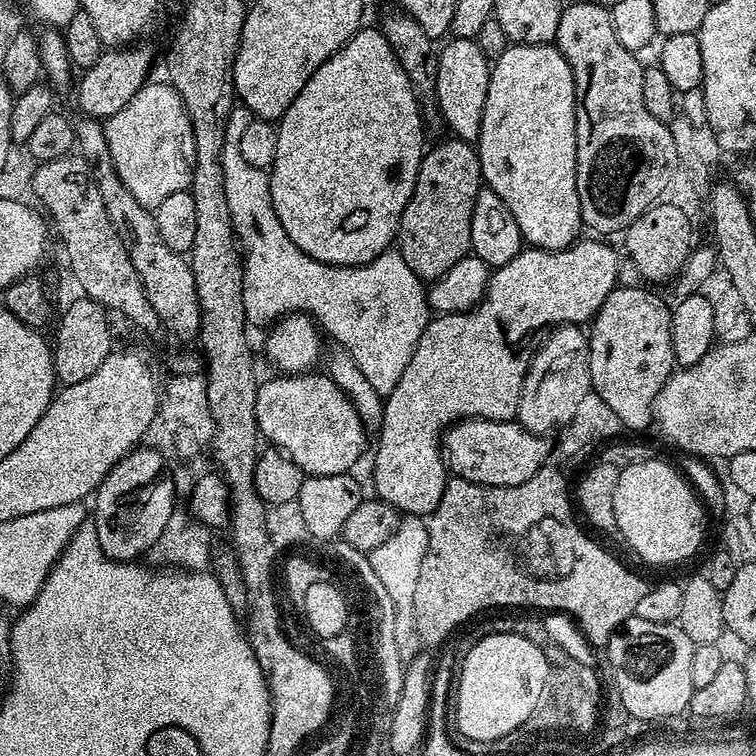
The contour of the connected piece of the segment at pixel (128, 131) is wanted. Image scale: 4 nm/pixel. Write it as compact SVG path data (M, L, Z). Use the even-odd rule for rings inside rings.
M167 82L144 84L138 90L138 94L134 94L134 98L130 98L130 102L126 102L122 110L118 110L118 114L107 117L102 125L117 176L142 206L155 210L164 199L170 198L170 194L189 191L192 182L192 163L196 160L194 130L184 100L171 84Z

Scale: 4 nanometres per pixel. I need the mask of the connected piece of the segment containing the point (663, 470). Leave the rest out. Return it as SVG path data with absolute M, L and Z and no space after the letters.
M653 458L620 469L614 493L614 515L618 530L622 532L622 541L633 540L633 550L646 563L680 564L683 560L690 559L699 550L700 543L704 540L704 514L706 515L706 508L700 496L675 463L667 464L664 460Z

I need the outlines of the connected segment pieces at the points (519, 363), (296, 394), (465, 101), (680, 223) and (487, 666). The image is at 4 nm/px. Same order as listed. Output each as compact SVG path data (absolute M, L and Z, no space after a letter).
M581 238L575 244L571 244L569 248L563 248L561 252L551 252L550 250L542 250L531 246L525 247L517 256L510 258L510 262L506 262L506 266L495 269L489 275L488 285L484 291L485 297L472 311L450 312L429 319L422 338L418 338L418 346L414 346L414 354L410 354L410 363L406 366L406 371L402 373L402 378L398 378L398 386L394 386L394 390L390 390L390 394L384 397L382 426L379 428L377 435L380 437L376 440L376 457L372 460L372 484L376 487L375 495L379 499L385 500L397 512L407 514L412 518L427 518L431 516L433 510L438 506L438 502L442 502L444 487L448 485L450 479L450 473L445 465L442 451L444 433L453 424L461 420L512 420L515 417L518 410L518 398L522 394L522 382L528 373L528 367L532 361L532 353L537 347L538 337L541 333L561 324L587 325L595 317L596 312L602 306L602 302L606 302L606 298L612 293L612 289L617 287L616 275L620 269L621 257L619 255L616 256L615 250L610 245L603 244L600 241L603 239L592 239L596 240Z
M276 374L273 380L268 380L259 385L256 389L256 427L259 435L268 439L267 443L271 447L279 448L288 459L292 460L300 469L303 470L305 476L321 476L322 474L342 474L343 472L351 473L352 467L360 460L360 455L364 452L364 435L366 429L362 418L358 418L358 410L354 410L354 406L350 402L350 398L332 381L331 376L321 374L321 376L312 376L316 374Z
M452 38L445 48L439 49L436 57L436 103L440 116L457 140L479 141L482 130L482 110L486 106L486 90L492 73L490 61L472 38Z
M657 202L646 209L634 223L623 233L622 239L628 247L627 259L638 266L641 277L648 280L668 280L679 276L682 266L692 253L692 224L688 216L676 204Z
M496 632L482 638L460 665L456 694L461 733L467 738L494 740L521 727L522 722L536 715L541 707L544 698L540 688L547 674L547 659L534 642L509 632Z

